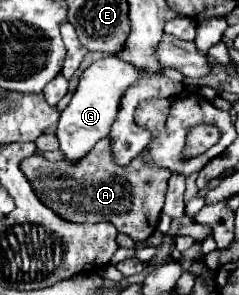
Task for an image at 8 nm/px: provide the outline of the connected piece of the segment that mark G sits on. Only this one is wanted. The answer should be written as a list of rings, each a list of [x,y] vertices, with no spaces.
[[[116,55],[102,57],[94,61],[88,69],[84,69],[84,73],[80,75],[78,87],[70,99],[70,105],[60,113],[60,121],[56,129],[60,149],[64,151],[68,161],[76,161],[84,157],[96,145],[96,141],[108,135],[108,129],[116,119],[116,113],[120,109],[120,101],[126,89],[136,81],[140,81],[142,77],[144,77],[144,71],[136,69],[128,61],[120,61]]]

